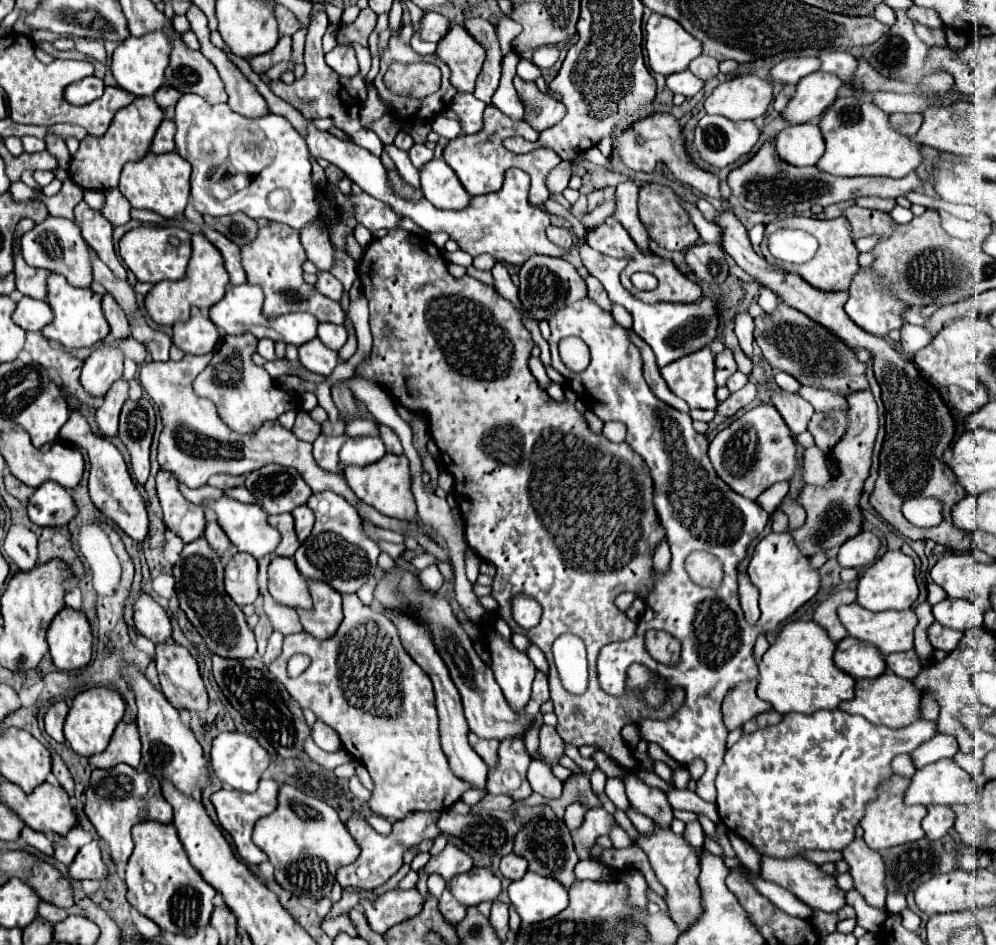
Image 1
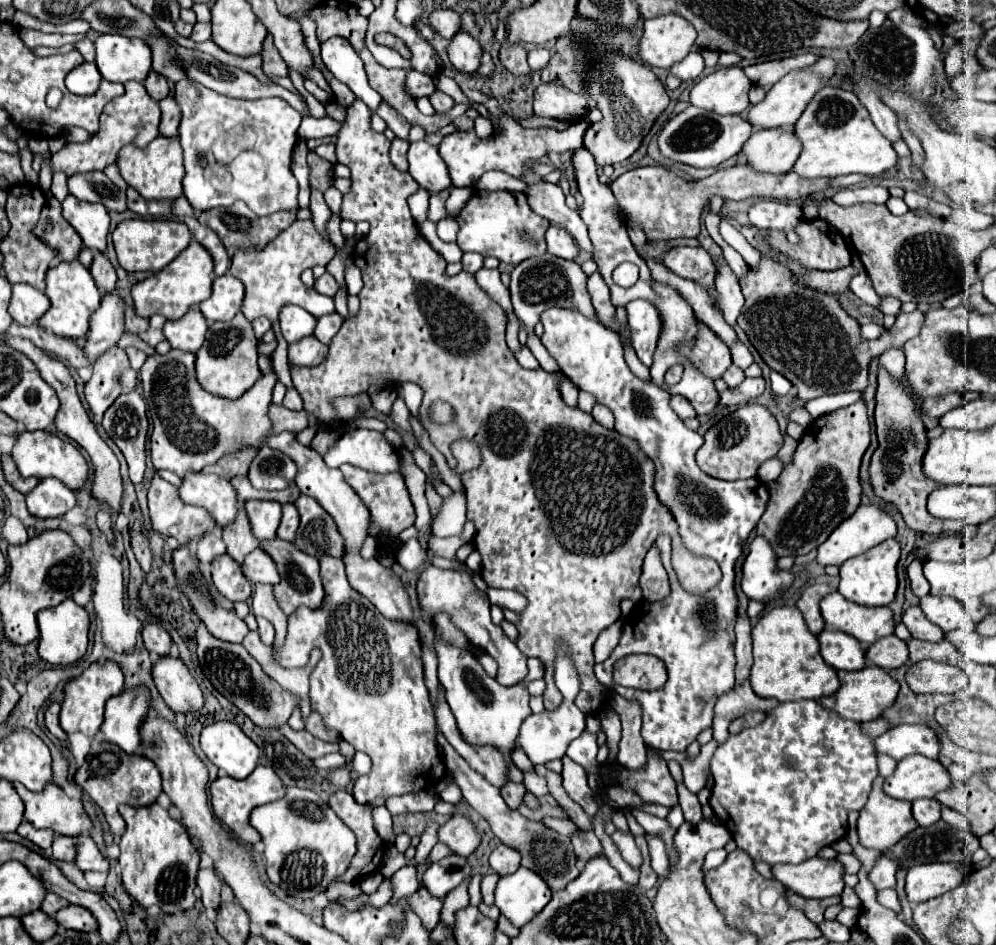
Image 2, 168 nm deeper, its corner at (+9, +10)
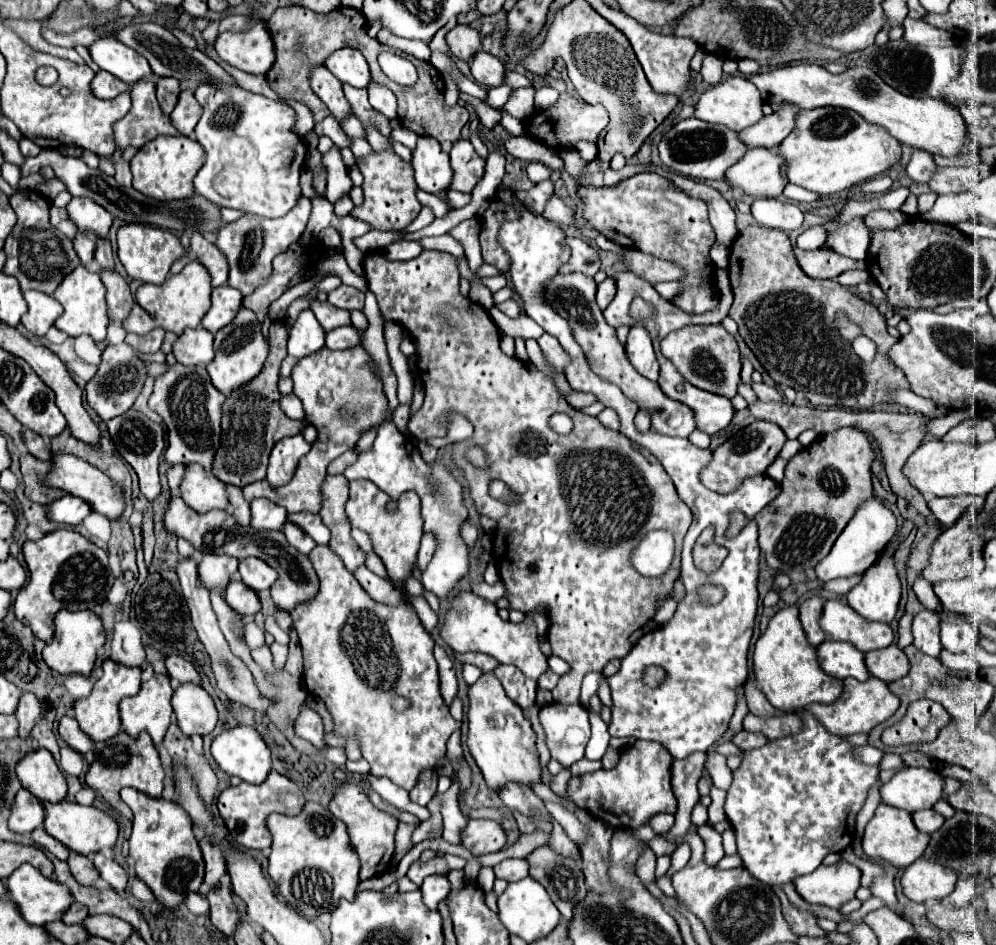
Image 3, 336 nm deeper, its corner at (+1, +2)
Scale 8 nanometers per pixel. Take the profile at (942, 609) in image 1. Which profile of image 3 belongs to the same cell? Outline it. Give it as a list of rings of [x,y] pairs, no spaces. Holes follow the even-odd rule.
[[[939,612],[941,620],[941,644],[951,652],[967,652],[979,642],[979,630],[963,616],[951,612]]]

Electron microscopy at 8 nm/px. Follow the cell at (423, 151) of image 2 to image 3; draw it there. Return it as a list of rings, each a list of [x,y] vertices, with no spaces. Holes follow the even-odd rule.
[[[421,136],[417,148],[413,150],[411,166],[415,170],[415,182],[421,190],[439,194],[451,186],[453,170],[449,166],[449,156],[441,150],[437,140]]]

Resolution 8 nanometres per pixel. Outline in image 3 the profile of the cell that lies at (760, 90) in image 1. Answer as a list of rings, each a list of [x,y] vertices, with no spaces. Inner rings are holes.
[[[729,76],[701,94],[701,98],[695,106],[695,116],[699,120],[713,122],[713,124],[725,124],[727,128],[741,132],[743,128],[747,128],[747,126],[755,124],[759,118],[763,118],[761,106],[763,106],[763,100],[761,100],[757,88],[745,76]]]

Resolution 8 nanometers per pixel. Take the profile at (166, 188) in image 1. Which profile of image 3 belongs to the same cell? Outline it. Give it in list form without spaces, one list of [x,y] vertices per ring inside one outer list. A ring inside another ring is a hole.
[[[159,136],[147,142],[131,160],[133,188],[155,200],[185,200],[193,196],[193,176],[201,168],[203,148],[185,136]]]

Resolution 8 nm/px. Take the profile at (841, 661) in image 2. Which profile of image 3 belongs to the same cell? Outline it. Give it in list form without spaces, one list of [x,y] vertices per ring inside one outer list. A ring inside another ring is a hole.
[[[825,640],[817,648],[819,654],[819,664],[821,668],[833,676],[833,678],[857,678],[857,680],[867,680],[869,672],[863,662],[863,652],[859,652],[853,644],[849,642],[835,642],[835,640]]]

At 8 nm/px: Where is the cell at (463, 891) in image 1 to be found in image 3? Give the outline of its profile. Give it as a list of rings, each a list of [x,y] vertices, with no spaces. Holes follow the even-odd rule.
[[[433,874],[425,878],[421,892],[423,892],[425,906],[431,910],[437,910],[437,904],[449,896],[451,882],[447,880],[447,874]]]

